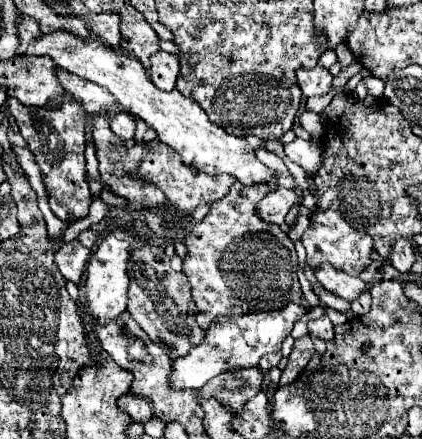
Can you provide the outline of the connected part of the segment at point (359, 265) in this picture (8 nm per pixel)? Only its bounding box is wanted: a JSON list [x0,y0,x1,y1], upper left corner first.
[301,210,373,276]

